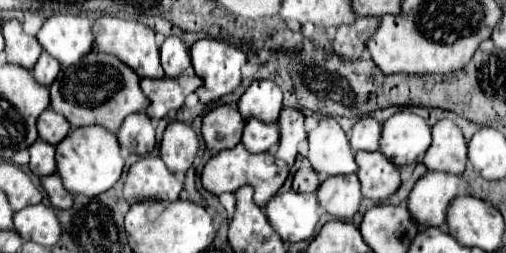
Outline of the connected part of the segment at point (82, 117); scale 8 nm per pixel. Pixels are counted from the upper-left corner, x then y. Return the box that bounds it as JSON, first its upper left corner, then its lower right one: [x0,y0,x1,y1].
[51,49,149,133]

